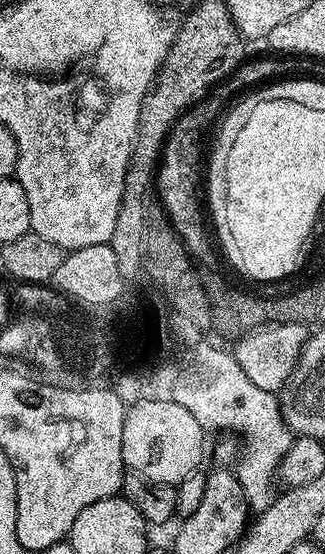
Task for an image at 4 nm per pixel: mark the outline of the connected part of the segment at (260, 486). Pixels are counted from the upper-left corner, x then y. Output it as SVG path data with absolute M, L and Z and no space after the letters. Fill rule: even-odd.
M229 353L215 369L211 377L211 385L205 391L197 393L191 401L187 401L187 411L192 412L193 419L201 424L204 431L243 432L243 453L237 458L237 476L243 488L248 506L256 514L266 511L272 503L271 488L277 485L279 464L285 459L293 440L291 429L283 422L283 412L279 409L278 396L257 387L245 375L236 357ZM247 440L247 441L246 441Z

